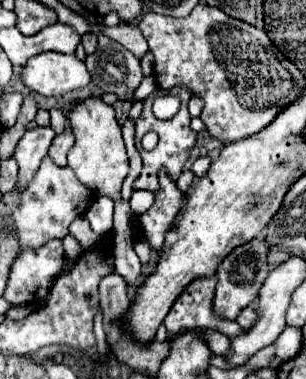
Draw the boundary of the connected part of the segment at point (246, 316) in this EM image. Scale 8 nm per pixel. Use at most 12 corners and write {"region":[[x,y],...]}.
{"region":[[244,308],[238,314],[236,322],[244,330],[252,328],[256,312]]}

